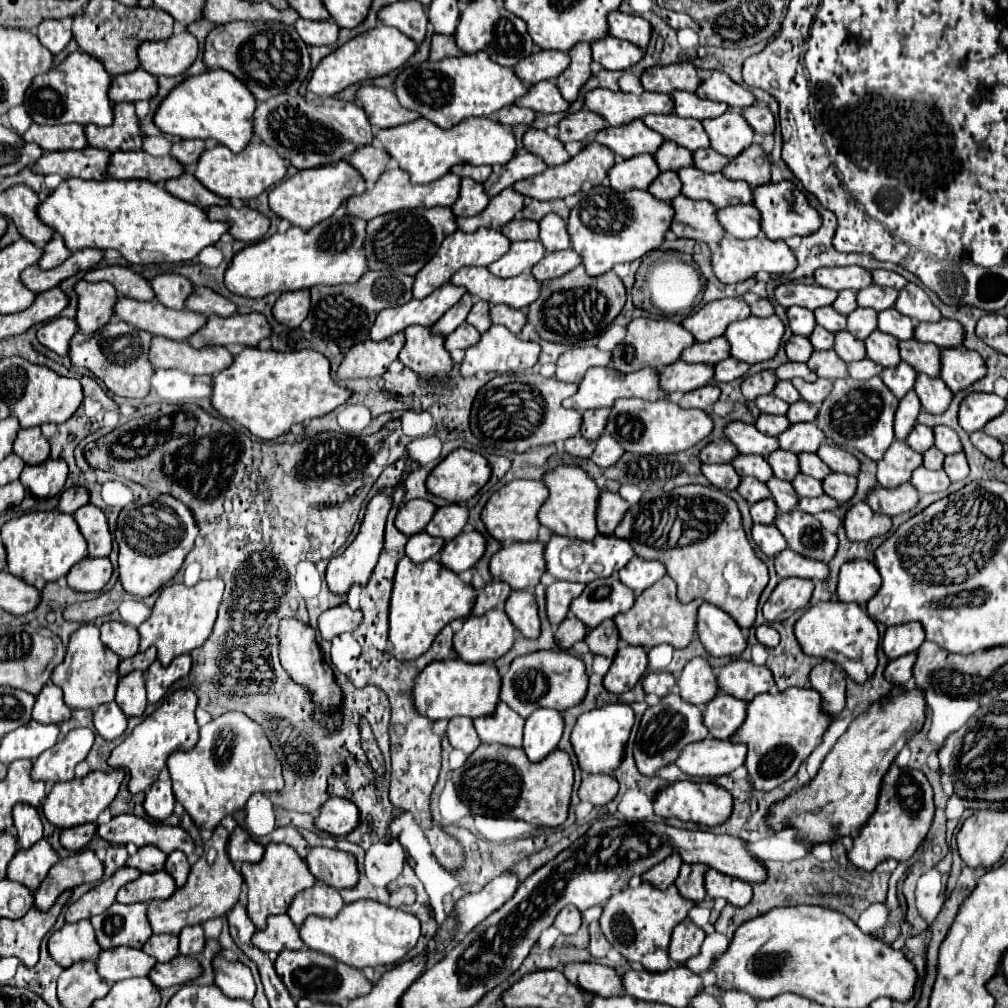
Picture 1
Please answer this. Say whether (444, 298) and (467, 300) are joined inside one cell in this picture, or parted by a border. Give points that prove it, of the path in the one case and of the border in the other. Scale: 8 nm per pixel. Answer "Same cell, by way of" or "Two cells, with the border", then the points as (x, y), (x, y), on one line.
Two cells, with the border (431, 328), (467, 292)

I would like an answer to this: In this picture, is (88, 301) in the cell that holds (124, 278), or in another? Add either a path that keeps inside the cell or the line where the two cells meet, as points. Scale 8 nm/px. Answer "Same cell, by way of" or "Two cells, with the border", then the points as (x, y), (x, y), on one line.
Two cells, with the border (84, 280), (91, 283), (100, 283), (101, 281), (109, 282), (113, 287), (115, 287), (120, 296)

